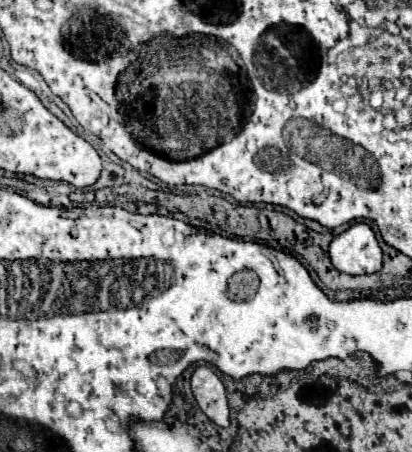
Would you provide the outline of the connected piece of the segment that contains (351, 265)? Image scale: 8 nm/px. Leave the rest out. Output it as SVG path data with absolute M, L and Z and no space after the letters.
M354 223L330 243L332 265L348 275L372 275L382 269L382 251L366 223Z

